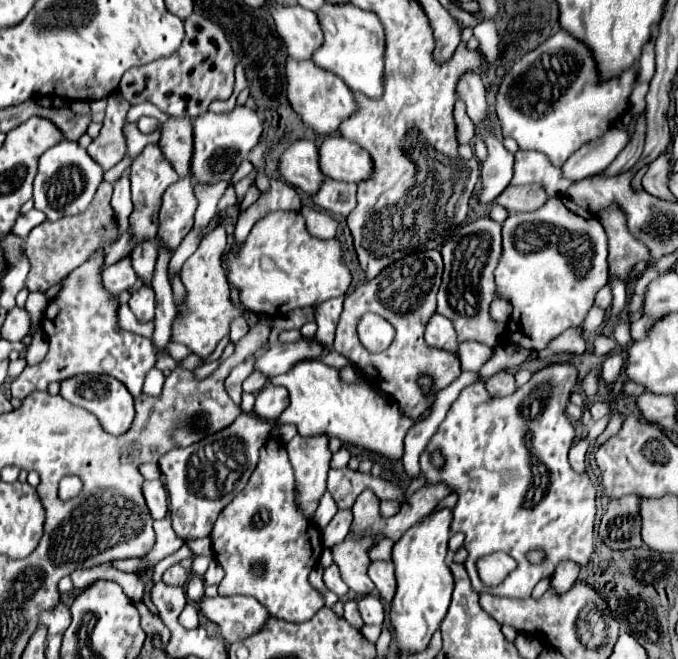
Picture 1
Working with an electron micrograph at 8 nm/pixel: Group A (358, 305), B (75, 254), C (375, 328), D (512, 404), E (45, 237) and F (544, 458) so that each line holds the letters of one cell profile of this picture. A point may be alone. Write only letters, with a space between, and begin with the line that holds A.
A
B E
C
D F

